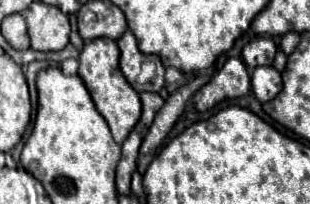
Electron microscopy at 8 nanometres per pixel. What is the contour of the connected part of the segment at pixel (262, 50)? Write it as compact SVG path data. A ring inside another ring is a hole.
M259 36L243 48L241 56L243 56L243 62L247 64L247 68L253 70L257 66L273 66L275 52L277 52L275 42L269 36Z

